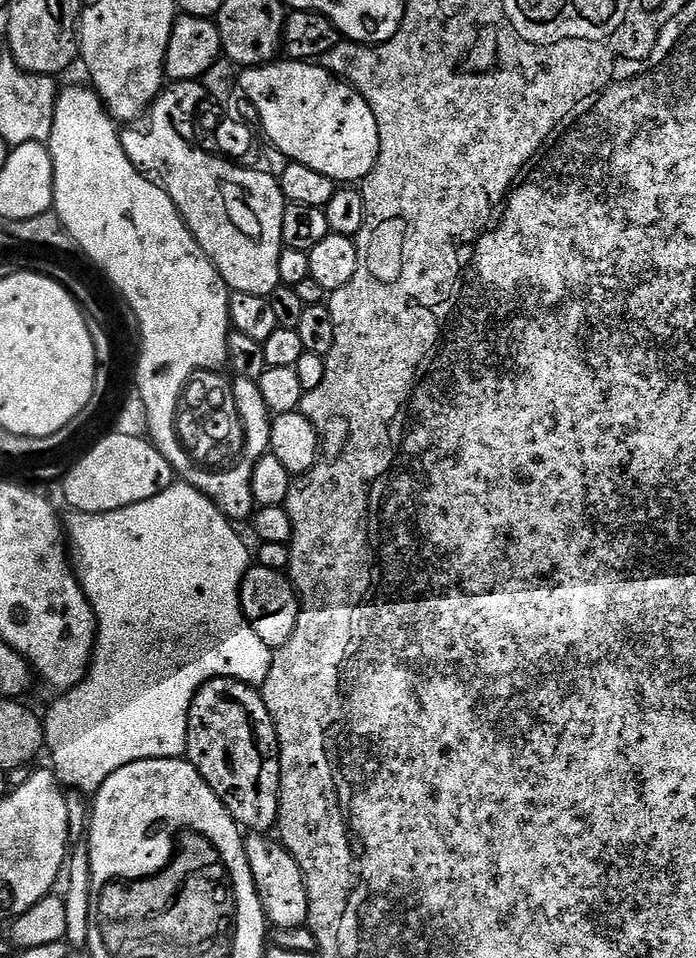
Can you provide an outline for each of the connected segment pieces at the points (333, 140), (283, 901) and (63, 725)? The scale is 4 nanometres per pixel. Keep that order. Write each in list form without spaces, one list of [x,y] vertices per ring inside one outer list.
[[[276,58],[266,64],[253,64],[245,67],[238,76],[238,88],[246,99],[252,103],[252,108],[256,111],[256,116],[260,119],[260,124],[264,127],[264,132],[268,135],[268,140],[293,164],[310,166],[310,170],[318,170],[318,174],[326,174],[334,182],[360,182],[368,177],[376,165],[376,159],[380,153],[380,135],[378,134],[378,122],[370,110],[370,106],[360,97],[359,92],[351,84],[345,82],[341,77],[333,74],[329,69],[316,62],[307,60],[294,60],[291,58]]]
[[[268,834],[249,835],[245,839],[244,849],[267,923],[271,927],[273,924],[273,929],[276,930],[305,927],[308,922],[308,891],[298,862],[294,862],[294,858],[284,849],[279,839]]]
[[[174,482],[166,490],[162,490],[162,494],[154,494],[154,498],[146,498],[146,502],[138,502],[134,506],[126,506],[122,510],[110,510],[102,514],[90,514],[89,512],[74,512],[69,511],[66,516],[66,543],[70,549],[70,559],[72,561],[73,569],[76,573],[76,580],[82,586],[82,590],[86,594],[86,598],[90,602],[90,606],[94,610],[94,618],[96,619],[96,645],[92,651],[92,662],[84,680],[78,686],[69,688],[67,692],[57,695],[56,701],[48,708],[48,713],[43,713],[42,723],[44,725],[44,743],[46,745],[46,752],[52,755],[50,767],[56,773],[57,780],[65,789],[77,788],[80,792],[88,792],[88,794],[95,794],[102,786],[102,782],[106,782],[106,778],[110,774],[114,774],[114,770],[118,770],[122,766],[126,766],[130,762],[138,762],[139,760],[179,760],[188,751],[188,708],[192,704],[192,699],[196,691],[204,685],[207,680],[213,680],[221,676],[222,678],[234,678],[241,680],[253,686],[262,686],[266,682],[266,674],[270,674],[270,666],[272,665],[273,649],[266,646],[266,642],[262,642],[262,638],[258,638],[258,634],[254,634],[254,630],[250,626],[250,622],[244,616],[244,612],[240,609],[240,584],[244,580],[244,574],[250,567],[250,548],[244,545],[242,537],[236,533],[237,525],[229,520],[224,515],[224,511],[217,506],[206,494],[202,494],[192,484],[185,484],[183,482]]]

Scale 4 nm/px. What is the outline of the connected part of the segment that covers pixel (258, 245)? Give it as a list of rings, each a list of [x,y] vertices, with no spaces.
[[[196,80],[169,83],[152,101],[144,121],[120,132],[120,141],[135,168],[156,181],[172,199],[201,252],[218,269],[229,289],[267,297],[281,287],[278,258],[284,247],[284,192],[273,173],[271,176],[256,168],[244,168],[248,166],[192,148],[188,141],[192,128],[184,121],[184,112],[205,96],[203,83]]]

